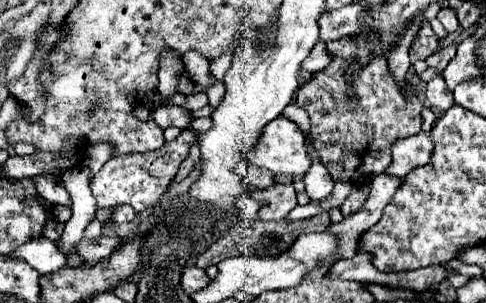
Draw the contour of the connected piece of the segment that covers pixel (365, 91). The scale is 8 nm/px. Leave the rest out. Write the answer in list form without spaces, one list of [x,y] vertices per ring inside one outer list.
[[[340,38],[328,42],[328,46],[334,52],[332,62],[322,72],[316,72],[314,78],[298,90],[294,104],[308,112],[312,120],[310,134],[314,148],[332,178],[356,184],[370,174],[382,174],[390,166],[390,150],[398,138],[408,138],[420,132],[422,102],[412,88],[408,88],[406,96],[402,96],[388,70],[386,58],[374,58],[368,66],[354,74],[352,92],[356,98],[348,98],[344,70],[348,68],[348,62],[354,62],[357,48],[352,44],[352,38]]]

